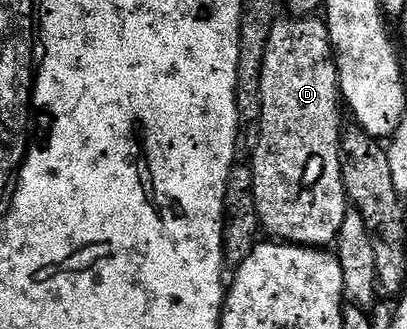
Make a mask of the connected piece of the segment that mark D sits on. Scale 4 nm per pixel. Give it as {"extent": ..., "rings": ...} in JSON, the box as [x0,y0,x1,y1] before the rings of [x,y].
{"extent":[250,16,350,249],"rings":[[[302,16],[299,18],[283,18],[277,19],[270,30],[270,42],[266,46],[266,58],[262,62],[262,90],[260,97],[262,98],[262,114],[258,121],[258,129],[260,128],[260,137],[256,140],[256,149],[252,152],[252,160],[250,159],[250,167],[252,170],[252,193],[256,199],[256,209],[260,215],[260,227],[266,233],[269,232],[271,239],[276,242],[283,242],[285,244],[301,244],[304,248],[318,248],[323,249],[325,246],[335,245],[336,235],[338,230],[342,230],[342,218],[346,218],[346,214],[350,211],[350,201],[346,193],[344,193],[344,183],[342,182],[342,170],[340,169],[340,138],[342,135],[342,127],[340,128],[340,108],[342,112],[342,97],[340,95],[340,79],[336,73],[336,61],[332,55],[332,44],[328,41],[328,25],[323,19],[316,16]]]}

